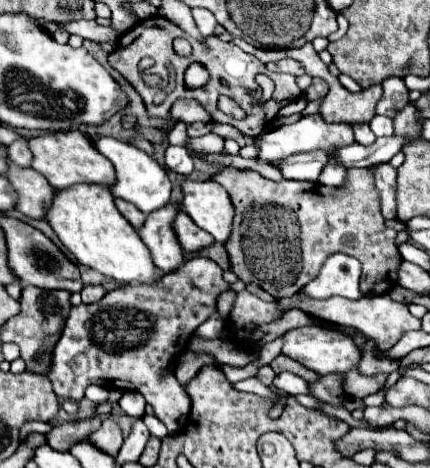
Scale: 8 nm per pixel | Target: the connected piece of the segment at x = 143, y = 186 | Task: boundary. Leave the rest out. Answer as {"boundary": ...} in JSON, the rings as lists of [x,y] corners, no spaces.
{"boundary":[[[114,137],[98,139],[96,141],[96,149],[106,159],[110,159],[110,163],[116,169],[116,183],[110,187],[110,193],[114,197],[120,197],[124,201],[134,203],[146,215],[156,211],[156,209],[162,209],[170,201],[172,185],[170,185],[170,179],[168,179],[166,171],[150,155],[146,155],[142,149],[138,149],[138,147],[130,145],[130,143],[122,143],[122,141],[114,139]]]}

